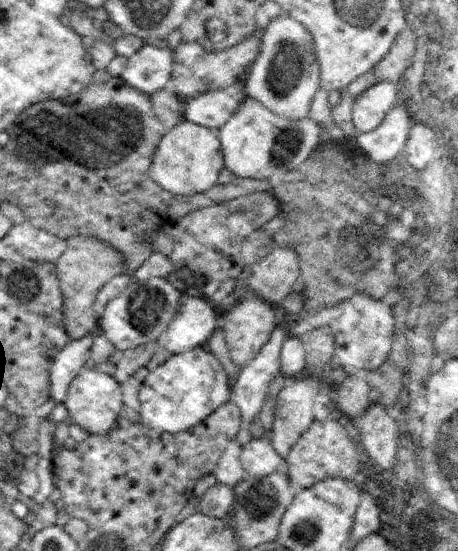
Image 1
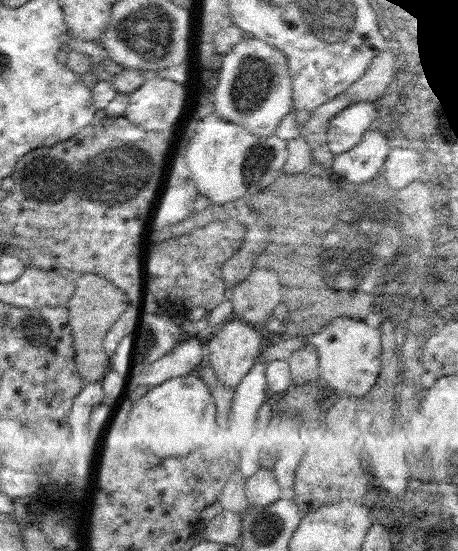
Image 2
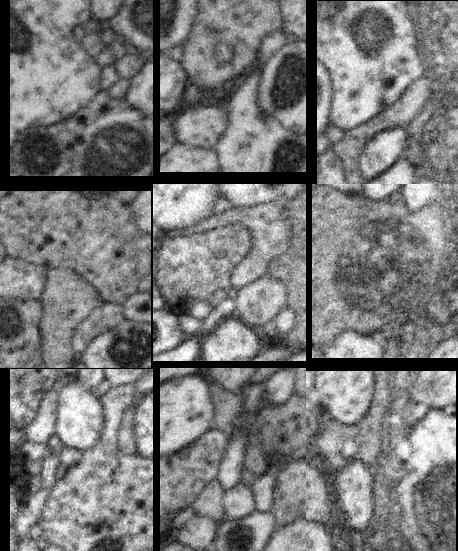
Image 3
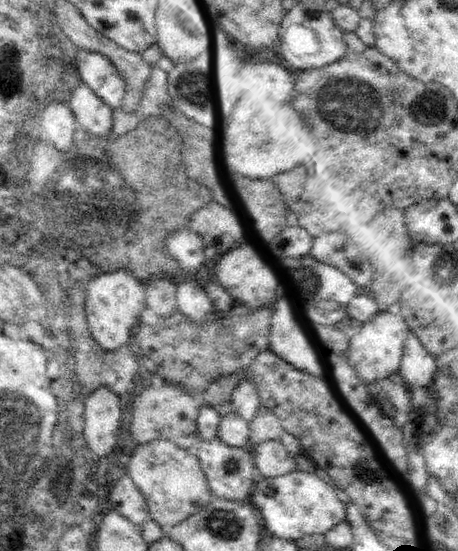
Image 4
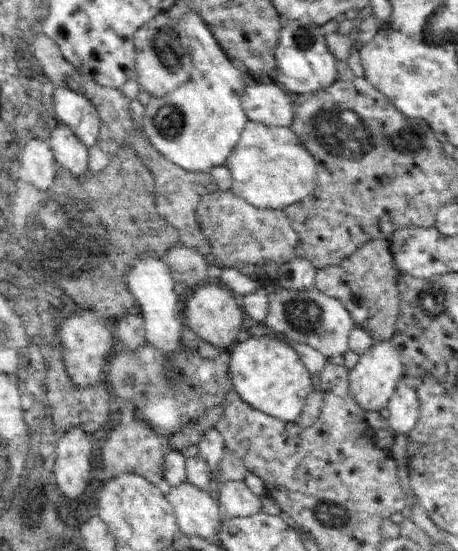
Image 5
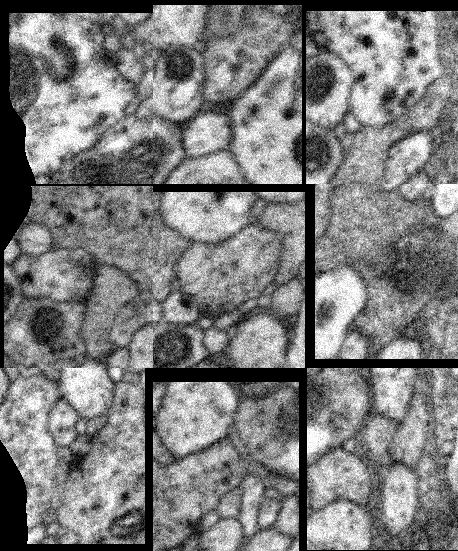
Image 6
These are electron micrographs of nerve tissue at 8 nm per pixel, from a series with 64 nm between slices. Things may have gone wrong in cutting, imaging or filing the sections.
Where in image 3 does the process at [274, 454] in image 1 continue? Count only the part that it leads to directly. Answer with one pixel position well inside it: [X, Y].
[240, 502]

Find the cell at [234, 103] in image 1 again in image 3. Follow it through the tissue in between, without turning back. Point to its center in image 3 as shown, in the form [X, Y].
[202, 127]

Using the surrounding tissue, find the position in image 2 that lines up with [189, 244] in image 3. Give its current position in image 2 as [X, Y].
[178, 246]

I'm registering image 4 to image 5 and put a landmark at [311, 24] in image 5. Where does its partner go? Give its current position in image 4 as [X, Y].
[316, 0]

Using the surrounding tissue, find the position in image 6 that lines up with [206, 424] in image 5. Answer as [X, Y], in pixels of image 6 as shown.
[258, 464]

